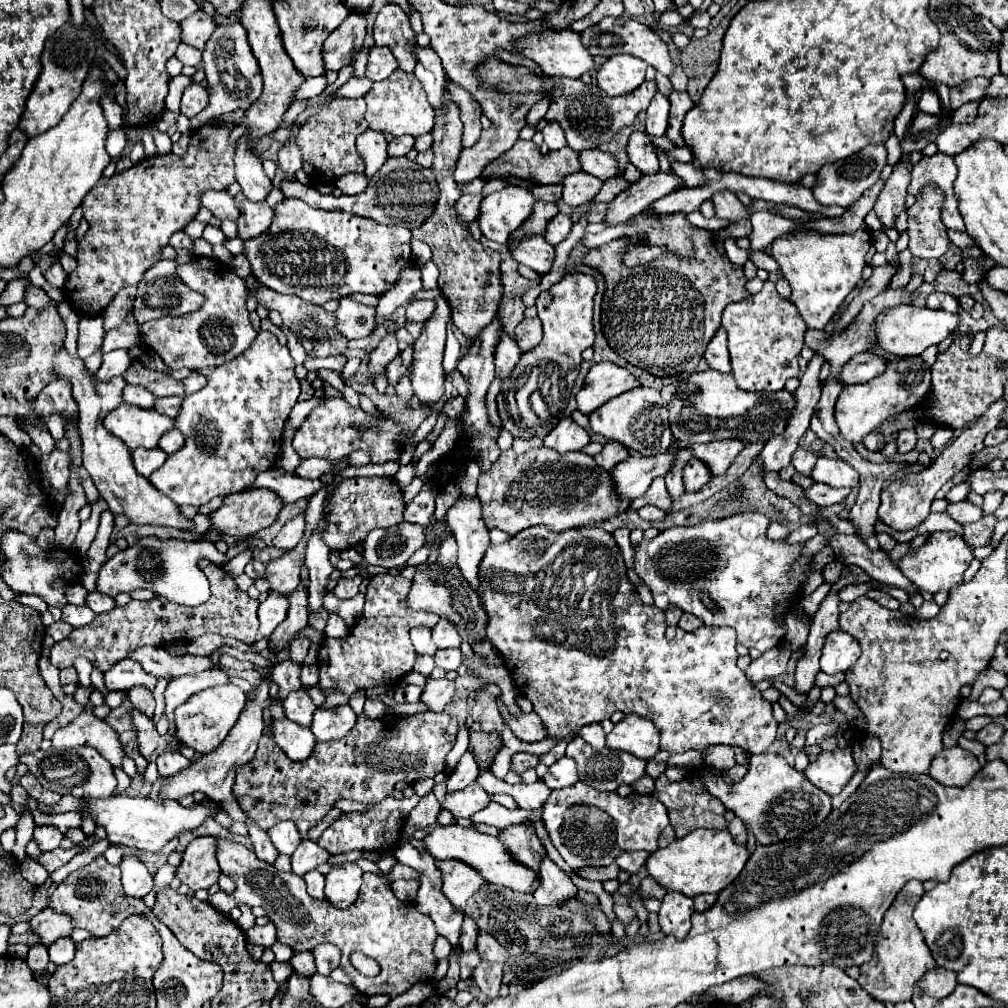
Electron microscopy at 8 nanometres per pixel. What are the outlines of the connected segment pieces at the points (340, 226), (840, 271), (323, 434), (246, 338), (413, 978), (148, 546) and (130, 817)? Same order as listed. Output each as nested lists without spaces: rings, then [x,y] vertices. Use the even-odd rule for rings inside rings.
[[[284,200],[274,208],[274,212],[276,218],[268,228],[268,234],[246,240],[244,254],[252,266],[252,276],[280,294],[296,294],[298,298],[320,306],[328,300],[348,296],[350,292],[382,296],[396,284],[402,268],[412,262],[412,232],[406,228],[382,226],[370,218],[360,218],[344,210],[316,210],[300,200]]]
[[[868,228],[844,236],[788,232],[772,242],[770,254],[780,264],[780,274],[790,282],[792,288],[790,302],[800,310],[800,316],[808,328],[822,330],[838,312],[844,298],[862,278],[862,270],[866,266],[864,256],[870,244]]]
[[[326,398],[322,400],[304,424],[294,434],[294,450],[300,458],[326,458],[338,462],[346,458],[354,450],[368,450],[372,454],[372,462],[388,462],[400,456],[402,446],[398,444],[400,428],[394,426],[390,420],[374,420],[362,412],[362,408],[352,408],[344,398]]]
[[[192,258],[188,264],[180,266],[180,278],[184,278],[190,288],[204,296],[204,304],[196,312],[178,318],[164,316],[140,324],[140,336],[144,338],[144,344],[154,350],[172,370],[218,368],[240,356],[258,336],[248,320],[246,282],[236,276],[228,264],[222,264],[214,258]]]
[[[216,838],[216,860],[222,874],[230,876],[238,888],[232,896],[220,890],[209,895],[208,903],[224,916],[230,914],[240,902],[248,906],[262,906],[268,918],[278,928],[278,940],[292,946],[292,950],[312,950],[320,942],[330,942],[340,948],[340,968],[348,974],[354,986],[366,994],[398,996],[416,982],[430,982],[436,970],[436,958],[432,954],[434,940],[438,938],[432,918],[418,912],[412,902],[402,902],[390,890],[390,884],[382,882],[382,876],[374,872],[364,874],[364,882],[356,902],[350,908],[336,908],[326,900],[314,900],[306,892],[306,882],[294,872],[280,872],[268,862],[258,860],[254,850],[244,844]],[[352,952],[362,952],[380,964],[380,974],[374,978],[362,976],[350,962]]]
[[[144,536],[138,538],[134,546],[116,552],[110,560],[104,562],[98,574],[98,592],[116,596],[120,592],[134,592],[134,590],[150,590],[156,596],[168,598],[168,602],[184,604],[184,606],[200,606],[210,598],[208,578],[198,568],[198,560],[208,558],[222,566],[228,562],[224,554],[220,554],[212,542],[196,540],[186,542],[180,538],[158,538],[158,536]]]
[[[110,796],[102,800],[90,800],[88,814],[94,816],[96,824],[102,824],[108,832],[108,840],[112,844],[130,846],[146,852],[160,852],[174,836],[194,832],[204,824],[212,810],[220,808],[216,802],[200,802],[192,808],[184,808],[176,800],[150,800],[150,798],[130,798],[130,796]]]

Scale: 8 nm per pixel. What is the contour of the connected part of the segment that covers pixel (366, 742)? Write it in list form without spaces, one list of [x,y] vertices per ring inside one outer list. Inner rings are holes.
[[[428,710],[414,716],[390,714],[378,720],[364,718],[362,714],[356,722],[356,730],[352,730],[348,738],[342,738],[340,742],[318,742],[312,756],[304,762],[290,760],[276,742],[272,742],[268,736],[262,736],[254,758],[236,770],[234,796],[240,808],[262,830],[272,828],[276,822],[292,820],[298,826],[298,832],[302,834],[302,838],[306,838],[308,832],[328,814],[328,810],[338,800],[356,800],[356,802],[376,804],[392,794],[396,782],[414,784],[424,778],[434,778],[438,772],[444,770],[444,758],[456,742],[456,732],[458,732],[456,718],[444,712],[434,714]]]

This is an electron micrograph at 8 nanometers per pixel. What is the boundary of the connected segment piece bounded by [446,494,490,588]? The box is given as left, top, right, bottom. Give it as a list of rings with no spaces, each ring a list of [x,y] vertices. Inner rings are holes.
[[[460,494],[446,514],[446,524],[458,542],[460,572],[476,588],[478,564],[490,546],[488,528],[480,516],[480,498]]]

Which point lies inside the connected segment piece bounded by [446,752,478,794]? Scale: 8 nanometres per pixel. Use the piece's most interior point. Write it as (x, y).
(465, 773)

